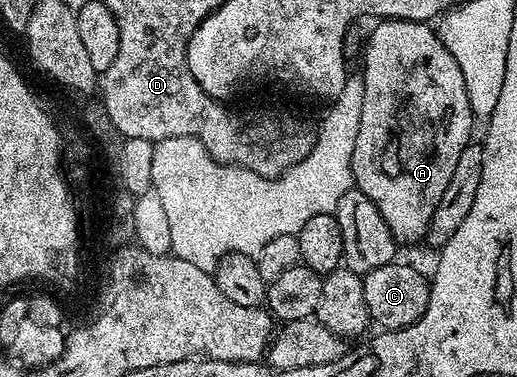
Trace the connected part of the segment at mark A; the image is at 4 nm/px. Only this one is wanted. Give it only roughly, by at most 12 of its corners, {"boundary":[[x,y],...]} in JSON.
{"boundary":[[383,20],[363,58],[354,189],[426,239],[472,141],[460,59]]}

